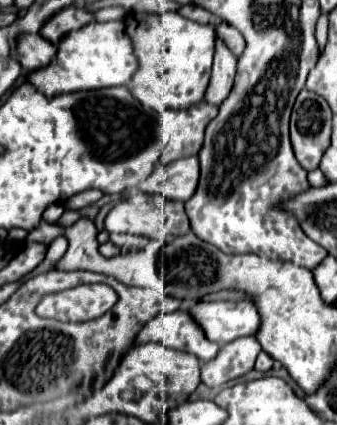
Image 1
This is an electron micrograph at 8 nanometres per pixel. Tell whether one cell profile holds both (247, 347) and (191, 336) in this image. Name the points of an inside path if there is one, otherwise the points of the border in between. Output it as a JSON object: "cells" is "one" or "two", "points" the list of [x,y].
{"cells":"two","points":[[202,363],[208,362],[209,360],[213,360],[213,358],[215,358],[215,356],[217,356],[217,354],[219,353],[221,346]]}

